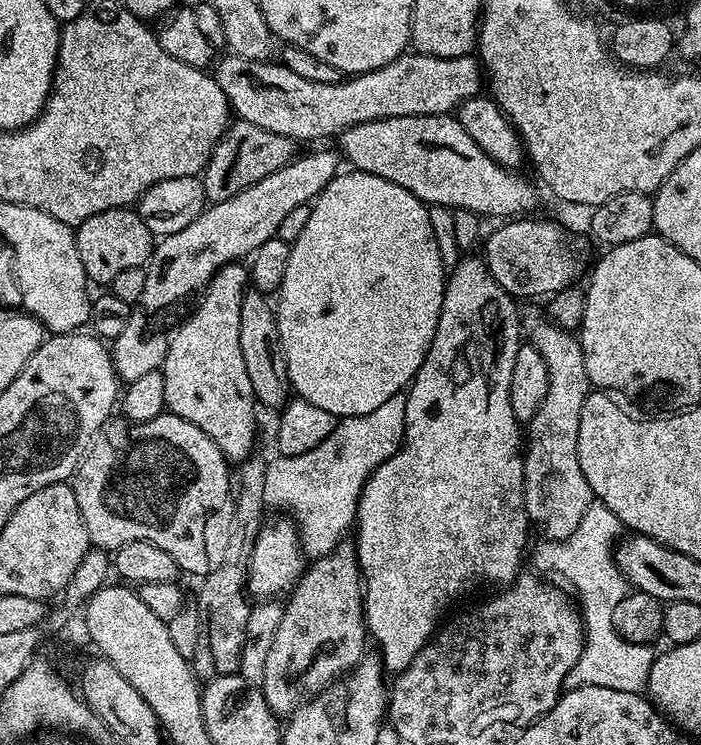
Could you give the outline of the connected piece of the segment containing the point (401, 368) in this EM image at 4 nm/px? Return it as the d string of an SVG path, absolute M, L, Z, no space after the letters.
M355 170L347 171L341 171L336 175L312 201L310 218L306 218L306 230L302 230L302 234L298 234L298 238L291 244L290 262L286 262L286 278L282 278L282 286L278 293L280 301L275 301L274 304L278 338L282 342L282 354L286 358L291 391L299 399L314 402L314 406L326 410L337 418L370 414L370 410L378 410L382 402L390 402L390 398L401 395L411 385L434 342L434 334L438 330L438 314L442 314L442 298L446 283L442 254L439 253L434 229L430 224L429 205L414 198L410 190L394 182L386 182L386 178Z

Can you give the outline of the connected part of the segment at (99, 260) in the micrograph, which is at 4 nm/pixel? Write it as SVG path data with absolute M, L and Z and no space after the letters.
M131 207L111 208L102 214L94 214L94 218L86 218L86 222L75 225L74 231L78 258L82 258L82 266L93 285L111 285L112 279L121 270L144 268L148 257L152 255L152 231L148 229L146 222L142 222L139 211Z

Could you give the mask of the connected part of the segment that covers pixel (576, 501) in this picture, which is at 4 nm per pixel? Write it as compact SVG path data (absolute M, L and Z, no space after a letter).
M547 315L527 316L522 320L527 343L534 345L546 361L550 374L548 393L538 406L538 414L527 421L524 448L524 509L529 521L546 540L565 540L574 534L582 514L594 503L590 482L578 466L578 422L590 391L586 362L579 339L558 328Z

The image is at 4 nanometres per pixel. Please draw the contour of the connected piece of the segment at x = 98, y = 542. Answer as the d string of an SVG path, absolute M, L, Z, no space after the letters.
M165 410L161 416L146 422L132 423L123 418L109 418L100 427L99 433L91 442L90 447L85 451L79 468L74 473L71 481L74 494L78 498L78 510L82 510L82 522L86 522L86 534L88 535L89 545L93 549L115 550L126 546L126 542L154 542L154 546L159 546L174 558L174 562L180 567L181 573L202 578L208 572L208 559L206 558L206 522L214 510L222 506L228 497L228 477L230 475L229 461L224 459L222 450L214 446L214 442L194 422L186 422L186 418L178 418L173 412Z

